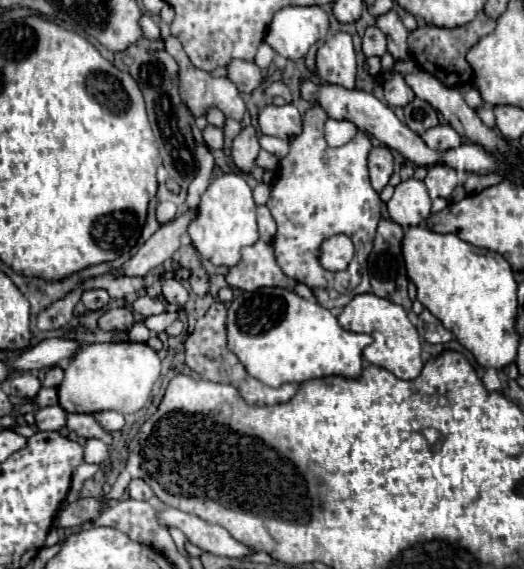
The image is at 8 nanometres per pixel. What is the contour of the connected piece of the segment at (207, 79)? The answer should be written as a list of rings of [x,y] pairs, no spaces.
[[[170,35],[168,39],[164,39],[164,49],[176,59],[176,63],[178,63],[178,67],[180,67],[180,73],[178,73],[180,97],[182,97],[182,101],[186,103],[186,107],[190,109],[190,113],[192,113],[194,117],[206,115],[212,107],[216,107],[216,109],[220,109],[228,119],[242,121],[242,117],[244,117],[244,113],[246,113],[246,103],[244,103],[244,99],[240,97],[240,91],[236,89],[236,85],[234,85],[228,77],[212,77],[210,73],[196,69],[196,67],[190,63],[188,55],[184,53],[182,43],[180,43],[174,35]]]

